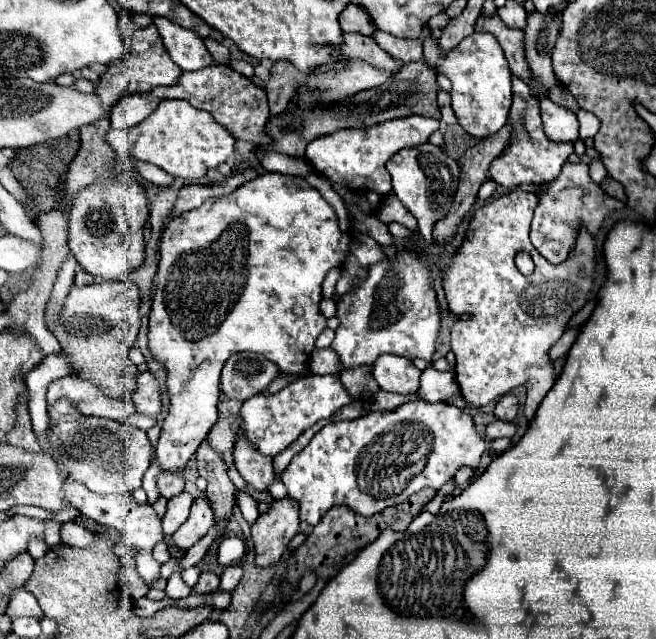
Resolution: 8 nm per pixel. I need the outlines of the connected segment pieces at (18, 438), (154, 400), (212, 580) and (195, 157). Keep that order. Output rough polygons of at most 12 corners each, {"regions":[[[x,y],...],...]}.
{"regions":[[[27,396],[17,414],[17,424],[9,432],[9,444],[41,452],[31,430]],[[141,372],[133,402],[139,414],[157,416],[161,390],[151,372]],[[201,572],[195,586],[197,594],[209,594],[219,588],[215,572]],[[187,100],[129,128],[135,158],[203,178],[235,138]]]}

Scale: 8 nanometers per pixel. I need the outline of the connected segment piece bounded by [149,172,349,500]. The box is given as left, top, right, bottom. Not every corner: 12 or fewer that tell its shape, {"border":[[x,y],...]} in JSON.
{"border":[[299,176],[169,218],[149,318],[163,498],[231,352],[307,376],[349,234]]}

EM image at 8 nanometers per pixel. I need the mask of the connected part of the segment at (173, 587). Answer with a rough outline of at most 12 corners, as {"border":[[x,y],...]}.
{"border":[[173,572],[167,580],[165,596],[181,600],[191,594],[181,572]]}

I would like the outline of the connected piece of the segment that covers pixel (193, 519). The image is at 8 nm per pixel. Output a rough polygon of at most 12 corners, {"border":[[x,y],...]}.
{"border":[[197,496],[185,524],[173,534],[179,548],[199,542],[215,524],[205,496]]}

